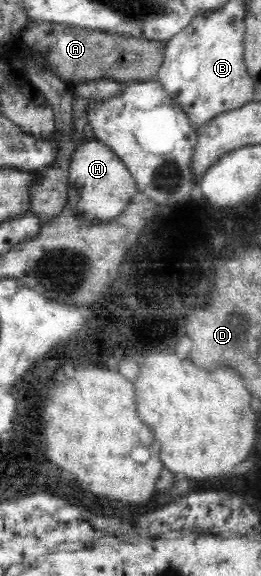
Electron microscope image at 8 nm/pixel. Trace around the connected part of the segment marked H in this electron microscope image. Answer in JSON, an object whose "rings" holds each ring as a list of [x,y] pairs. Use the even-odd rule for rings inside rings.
{"rings":[[[96,138],[86,140],[76,146],[68,169],[67,203],[80,216],[90,220],[111,220],[128,207],[137,185],[130,170],[112,149]]]}

